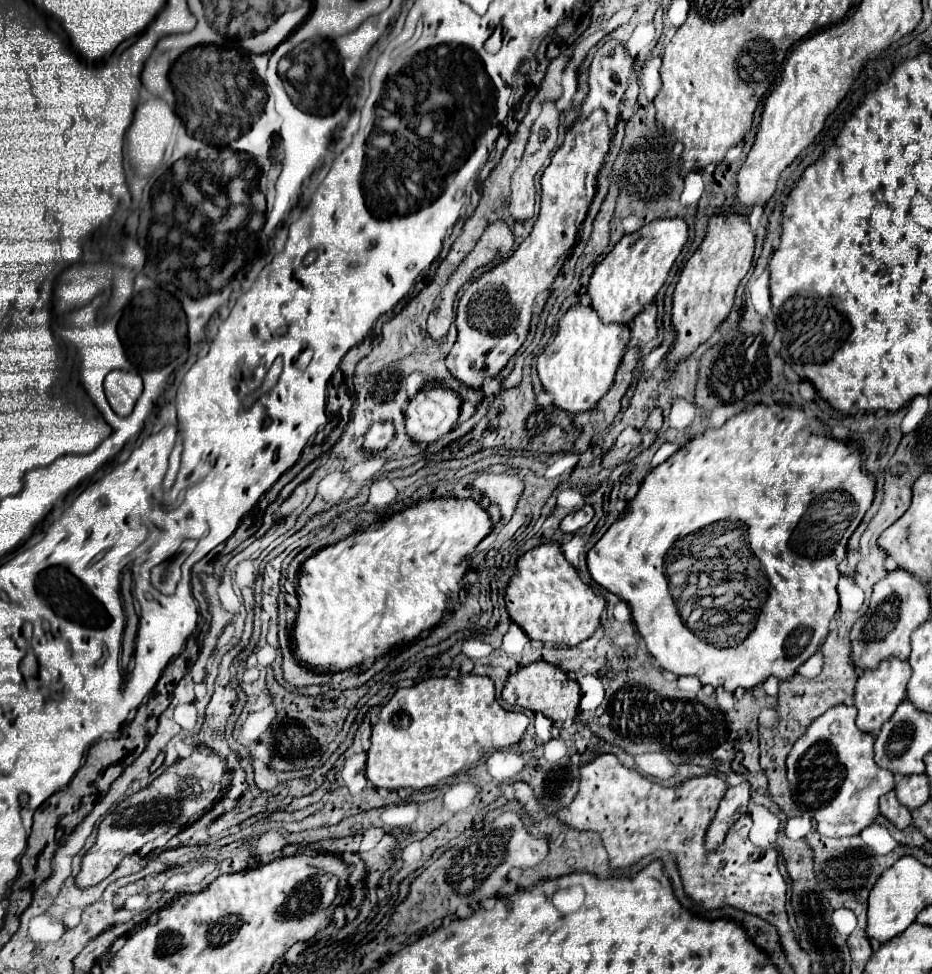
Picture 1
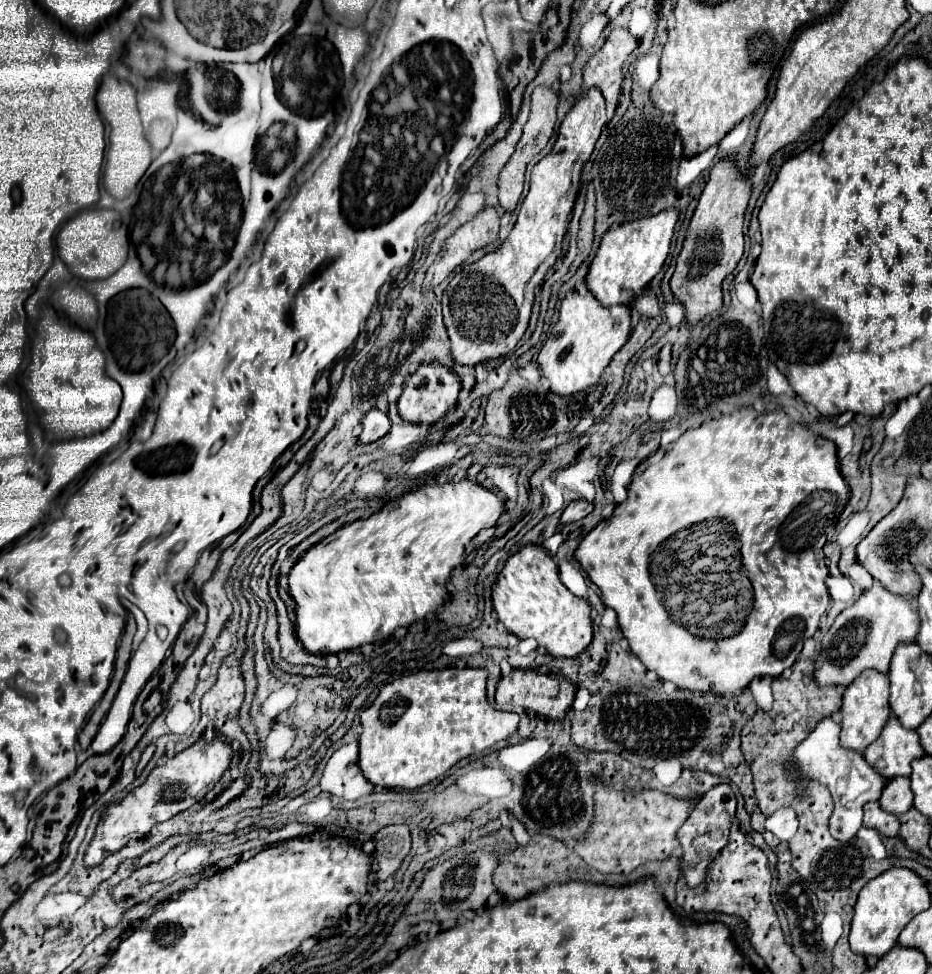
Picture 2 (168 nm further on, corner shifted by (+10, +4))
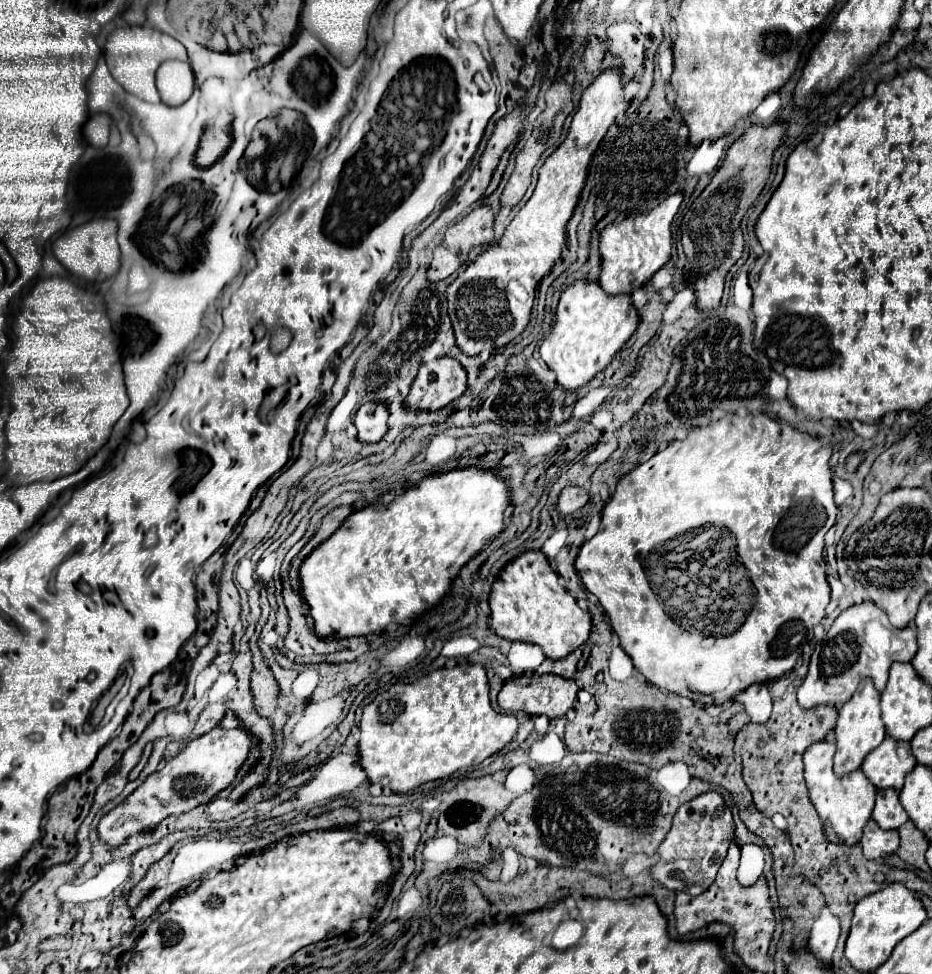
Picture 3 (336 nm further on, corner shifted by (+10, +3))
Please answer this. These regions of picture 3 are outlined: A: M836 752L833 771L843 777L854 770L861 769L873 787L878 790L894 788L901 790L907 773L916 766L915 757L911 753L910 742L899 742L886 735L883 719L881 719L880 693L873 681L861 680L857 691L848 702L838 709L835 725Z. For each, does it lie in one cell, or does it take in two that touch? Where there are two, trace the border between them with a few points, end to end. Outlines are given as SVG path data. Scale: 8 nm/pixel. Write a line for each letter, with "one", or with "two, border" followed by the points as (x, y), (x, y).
A: two, border (886, 735), (862, 760), (860, 768)

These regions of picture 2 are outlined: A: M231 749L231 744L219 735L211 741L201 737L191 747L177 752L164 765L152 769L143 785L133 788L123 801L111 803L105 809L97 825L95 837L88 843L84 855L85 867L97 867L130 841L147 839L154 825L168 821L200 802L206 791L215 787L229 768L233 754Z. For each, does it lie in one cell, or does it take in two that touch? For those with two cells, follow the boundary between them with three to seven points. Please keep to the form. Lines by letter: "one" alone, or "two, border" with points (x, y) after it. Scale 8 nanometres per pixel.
A: one

